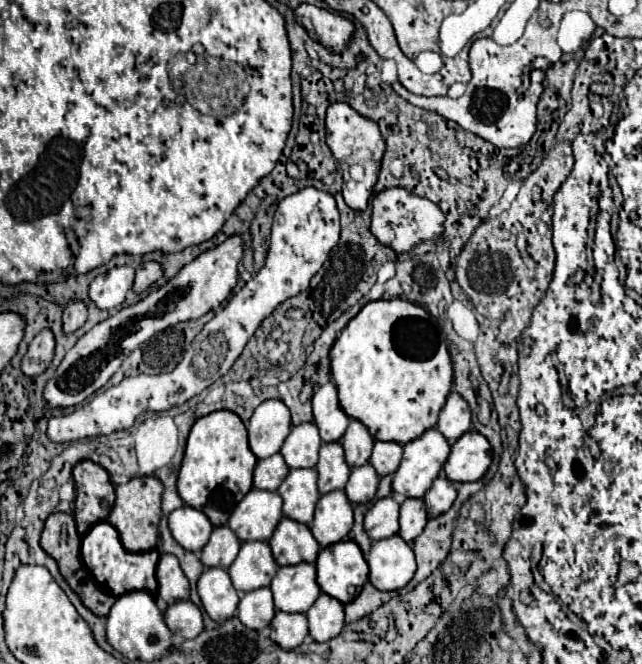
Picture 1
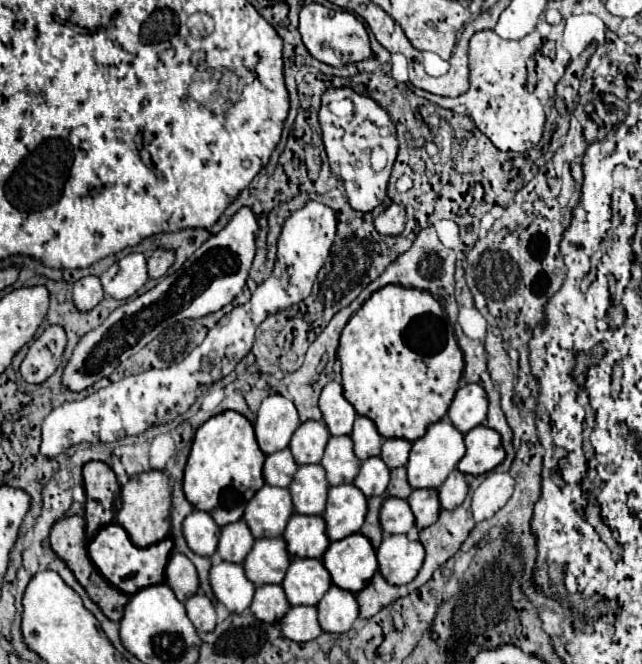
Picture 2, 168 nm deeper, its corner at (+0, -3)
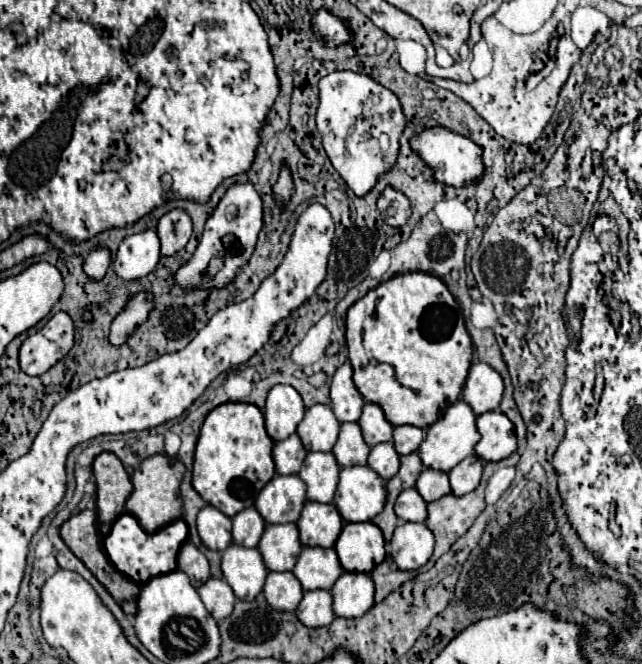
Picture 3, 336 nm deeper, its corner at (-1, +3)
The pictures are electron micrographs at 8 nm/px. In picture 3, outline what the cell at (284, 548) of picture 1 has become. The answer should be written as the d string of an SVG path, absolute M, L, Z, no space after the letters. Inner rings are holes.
M306 502L296 526L302 546L332 548L342 530L342 518L334 504Z

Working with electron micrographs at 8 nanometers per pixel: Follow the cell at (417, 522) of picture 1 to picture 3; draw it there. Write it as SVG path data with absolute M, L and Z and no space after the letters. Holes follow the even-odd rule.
M424 468L416 480L418 494L424 498L424 502L436 502L440 500L444 494L450 492L450 482L448 482L448 474L440 472L440 470L430 470Z

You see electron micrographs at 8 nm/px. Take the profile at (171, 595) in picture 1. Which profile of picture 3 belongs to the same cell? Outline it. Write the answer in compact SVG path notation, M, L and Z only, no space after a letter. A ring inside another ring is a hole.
M184 544L178 554L178 570L188 574L194 588L202 586L210 578L210 568L206 556L192 544Z

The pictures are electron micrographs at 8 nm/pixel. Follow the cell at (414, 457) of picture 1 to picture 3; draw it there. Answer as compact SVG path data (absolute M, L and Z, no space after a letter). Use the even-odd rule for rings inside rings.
M462 400L454 402L438 422L434 422L432 426L428 426L426 430L426 438L418 448L420 460L424 464L424 468L432 468L432 470L440 470L440 472L450 472L460 460L464 460L466 456L474 454L474 444L480 440L480 434L476 430L476 416L470 410L470 406Z

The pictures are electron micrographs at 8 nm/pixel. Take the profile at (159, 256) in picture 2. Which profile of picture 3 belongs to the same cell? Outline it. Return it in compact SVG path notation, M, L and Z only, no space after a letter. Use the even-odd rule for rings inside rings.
M172 210L158 222L158 238L160 238L160 254L174 256L178 250L186 246L192 236L190 216L182 210Z

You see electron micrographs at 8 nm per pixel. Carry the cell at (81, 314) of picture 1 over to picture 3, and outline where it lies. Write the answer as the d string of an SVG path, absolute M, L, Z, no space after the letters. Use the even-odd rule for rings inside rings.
M98 248L98 250L94 250L94 252L86 258L86 262L84 262L84 272L88 274L88 278L92 278L92 280L98 282L100 278L104 278L108 266L110 266L110 252L104 250L104 248Z

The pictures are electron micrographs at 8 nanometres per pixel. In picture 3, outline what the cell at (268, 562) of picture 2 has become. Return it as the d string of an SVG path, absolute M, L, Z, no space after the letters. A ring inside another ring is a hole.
M268 524L258 542L258 550L268 570L272 572L292 570L300 554L296 524Z

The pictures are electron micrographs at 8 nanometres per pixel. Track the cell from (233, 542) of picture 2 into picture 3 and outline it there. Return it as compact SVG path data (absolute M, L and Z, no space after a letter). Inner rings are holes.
M244 508L232 518L232 542L244 548L256 548L264 526L266 524L256 508Z

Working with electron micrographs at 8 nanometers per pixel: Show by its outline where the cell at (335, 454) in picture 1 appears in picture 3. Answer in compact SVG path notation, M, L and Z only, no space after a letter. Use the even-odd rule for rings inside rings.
M356 422L342 424L338 442L332 448L332 454L338 462L338 466L340 468L362 466L362 464L366 464L368 452L370 452L370 446L364 442L360 426Z

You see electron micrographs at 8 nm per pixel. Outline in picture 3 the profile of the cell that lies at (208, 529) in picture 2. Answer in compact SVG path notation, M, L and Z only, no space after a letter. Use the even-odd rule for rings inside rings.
M204 506L200 512L198 512L198 518L196 518L196 528L198 528L198 536L200 540L204 542L206 548L210 550L226 550L228 544L232 542L232 520L222 514L218 508L214 506Z

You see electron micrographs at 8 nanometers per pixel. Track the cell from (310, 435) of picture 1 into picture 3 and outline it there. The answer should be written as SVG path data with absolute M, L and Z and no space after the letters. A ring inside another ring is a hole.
M316 404L306 410L296 434L308 452L330 452L338 440L340 422L330 406Z

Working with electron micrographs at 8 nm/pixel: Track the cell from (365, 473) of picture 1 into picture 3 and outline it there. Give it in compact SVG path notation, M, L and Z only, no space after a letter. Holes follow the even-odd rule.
M392 442L378 444L378 446L374 446L374 448L370 450L368 468L376 470L376 474L380 474L380 478L390 480L392 476L396 476L398 466L400 466L400 456L396 454Z

